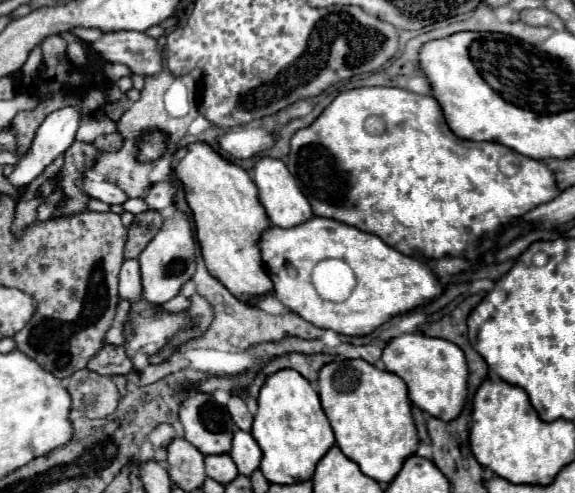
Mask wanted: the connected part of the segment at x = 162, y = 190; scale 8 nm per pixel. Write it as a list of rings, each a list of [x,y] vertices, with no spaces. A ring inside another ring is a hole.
[[[162,181],[162,183],[154,183],[150,187],[150,191],[146,195],[146,203],[154,211],[162,211],[174,203],[174,197],[176,197],[176,187],[170,181]]]

